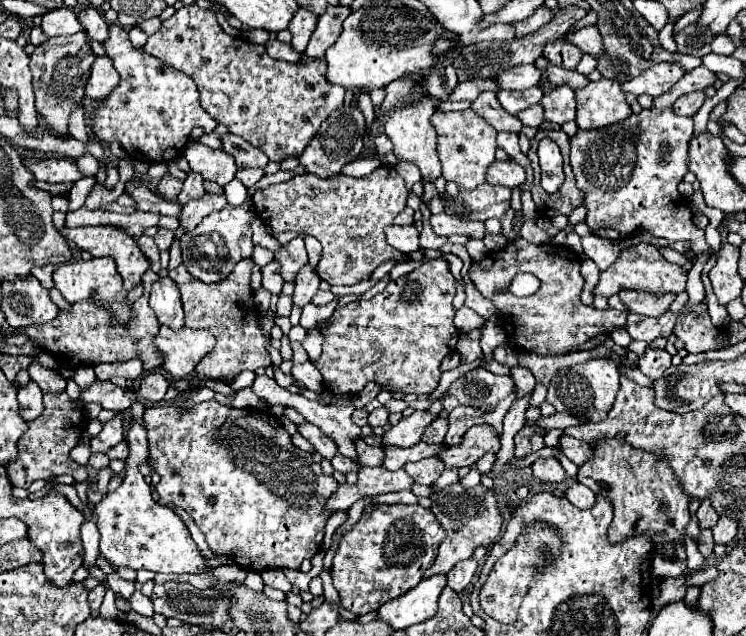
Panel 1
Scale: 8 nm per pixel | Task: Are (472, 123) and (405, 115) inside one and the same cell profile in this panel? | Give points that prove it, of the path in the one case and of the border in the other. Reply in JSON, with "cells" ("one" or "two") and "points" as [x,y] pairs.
{"cells":"two","points":[[437,111],[434,112],[431,123],[436,129],[437,134],[438,158],[442,165],[441,175]]}

